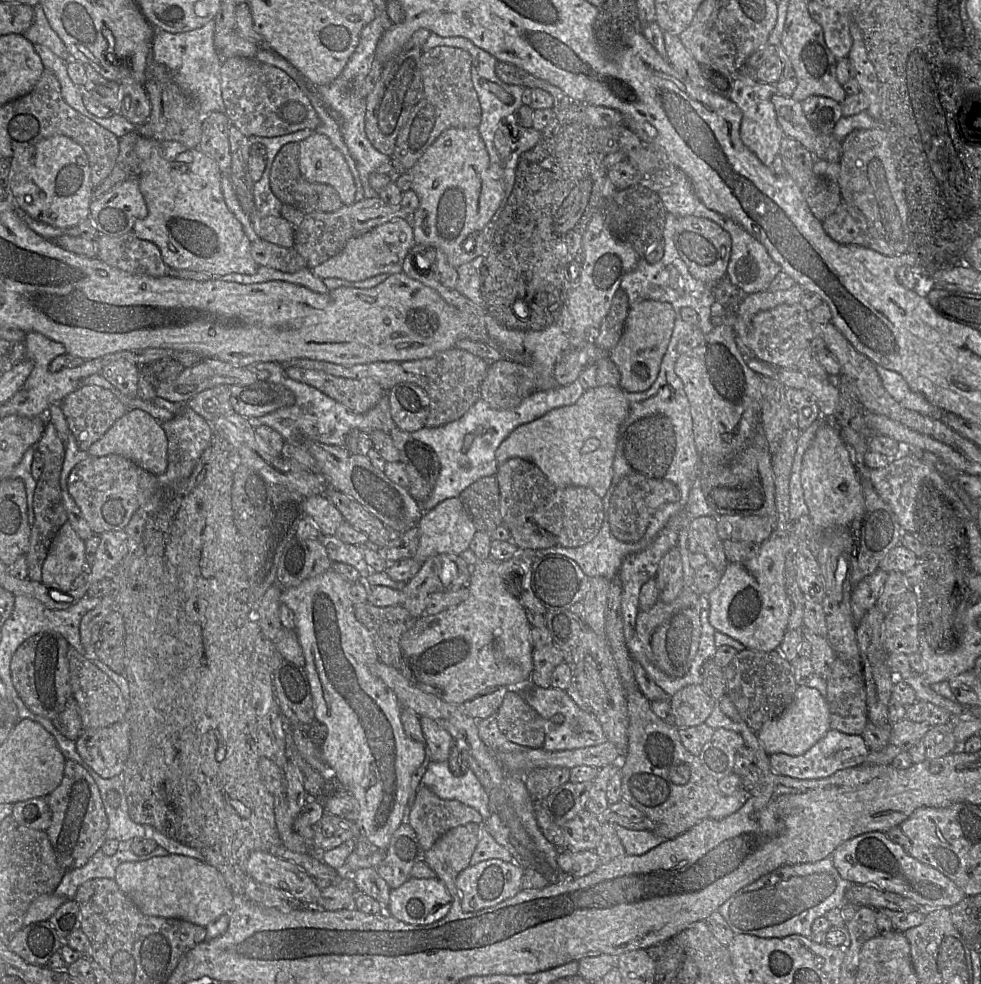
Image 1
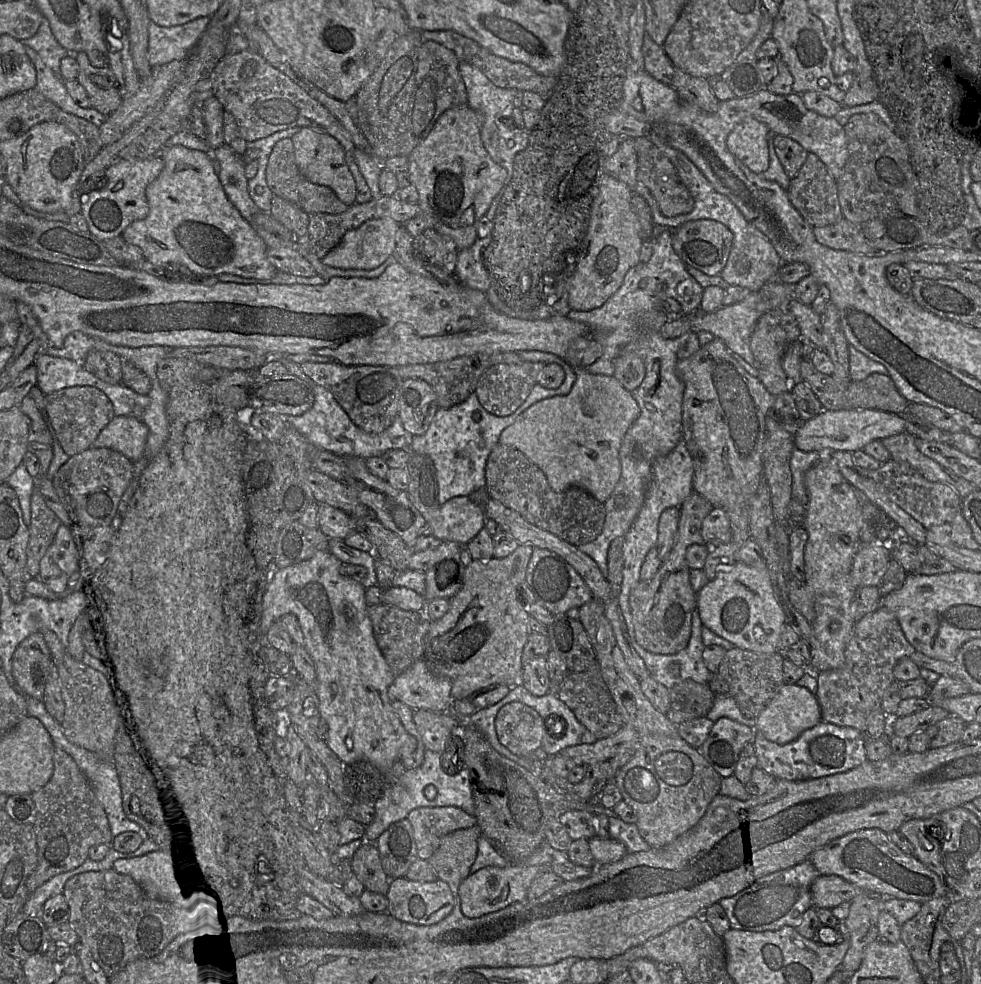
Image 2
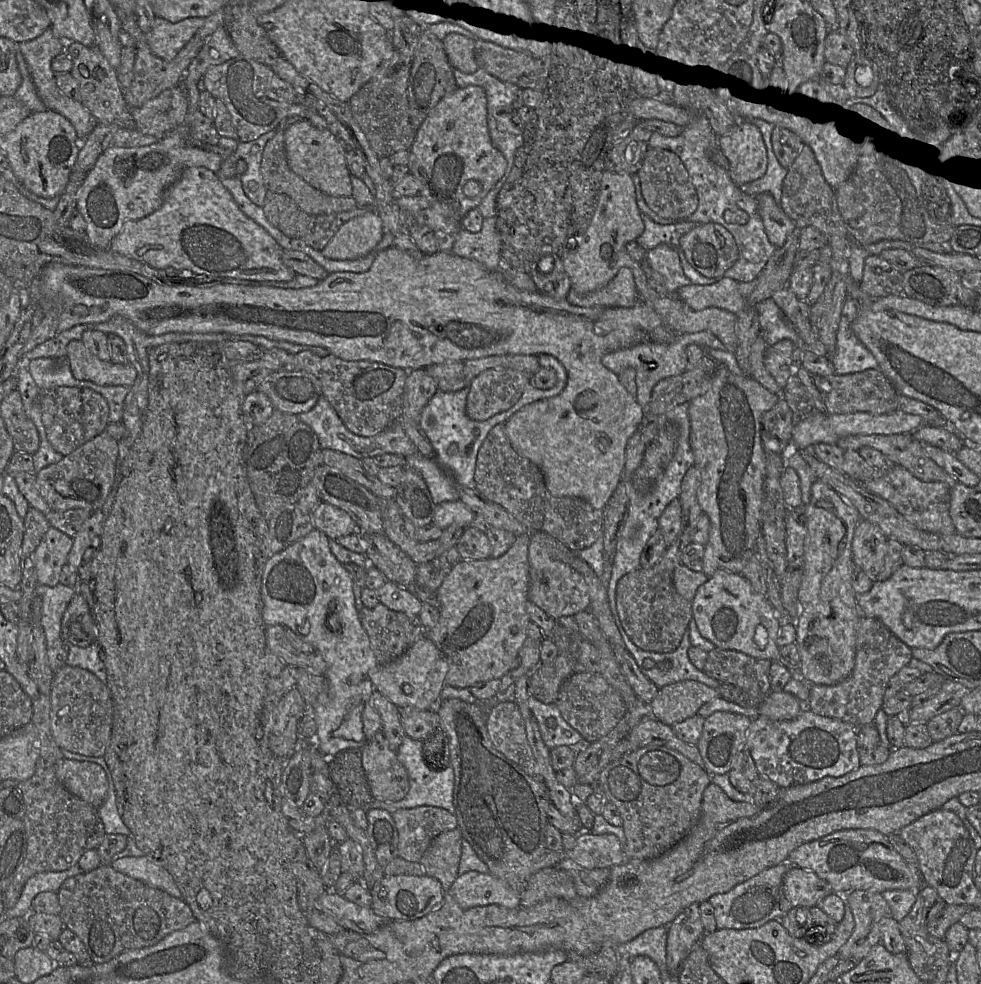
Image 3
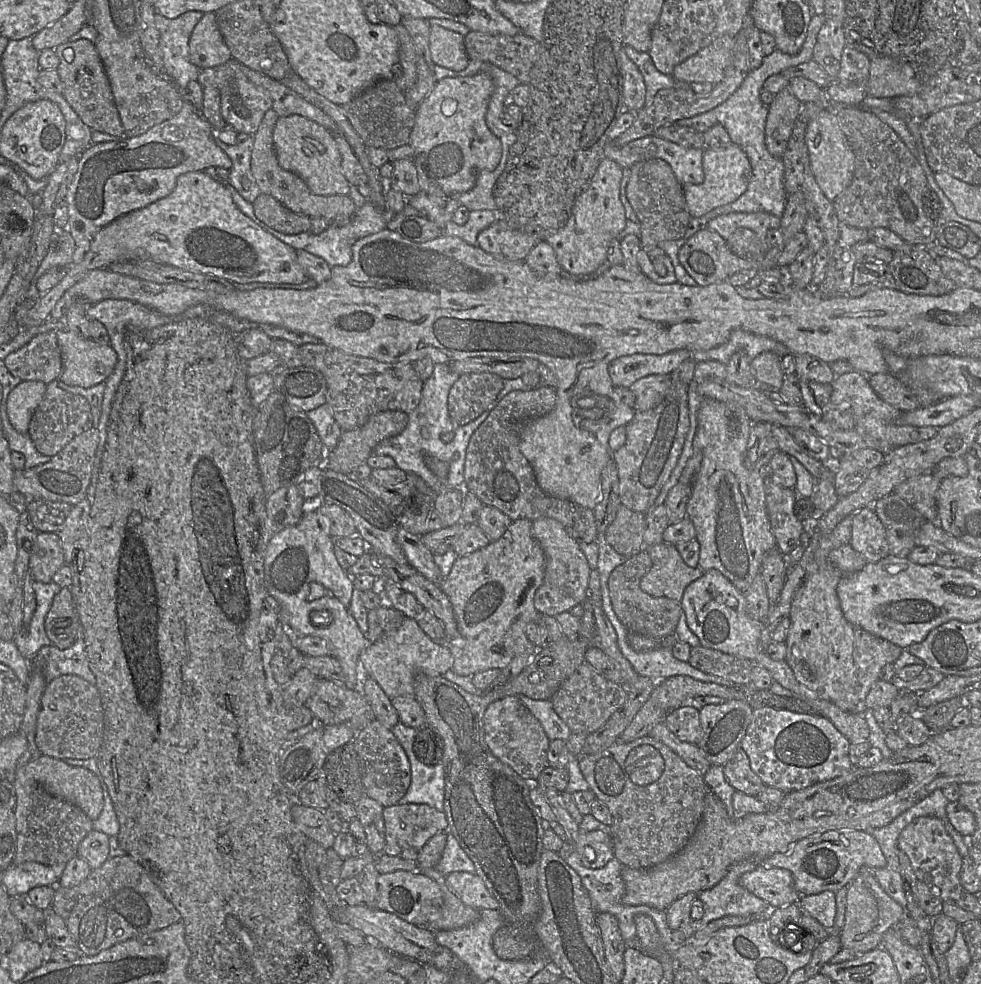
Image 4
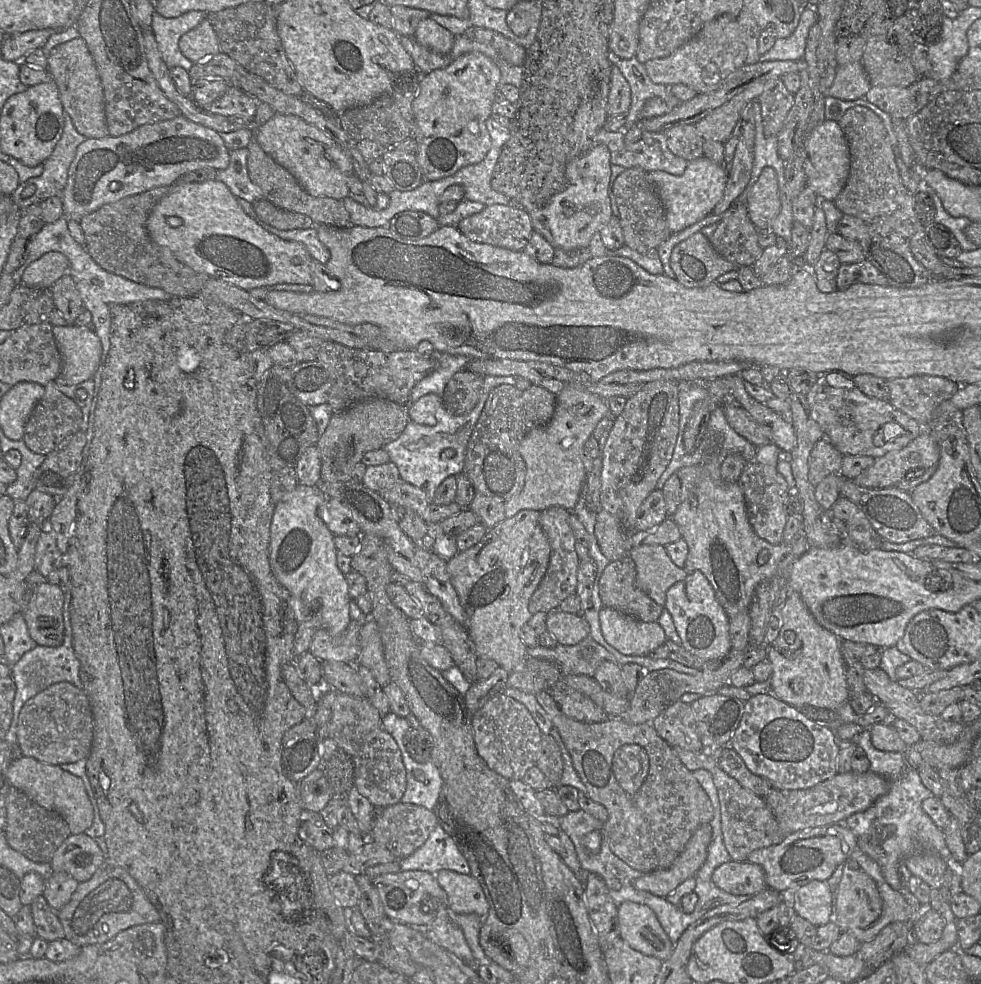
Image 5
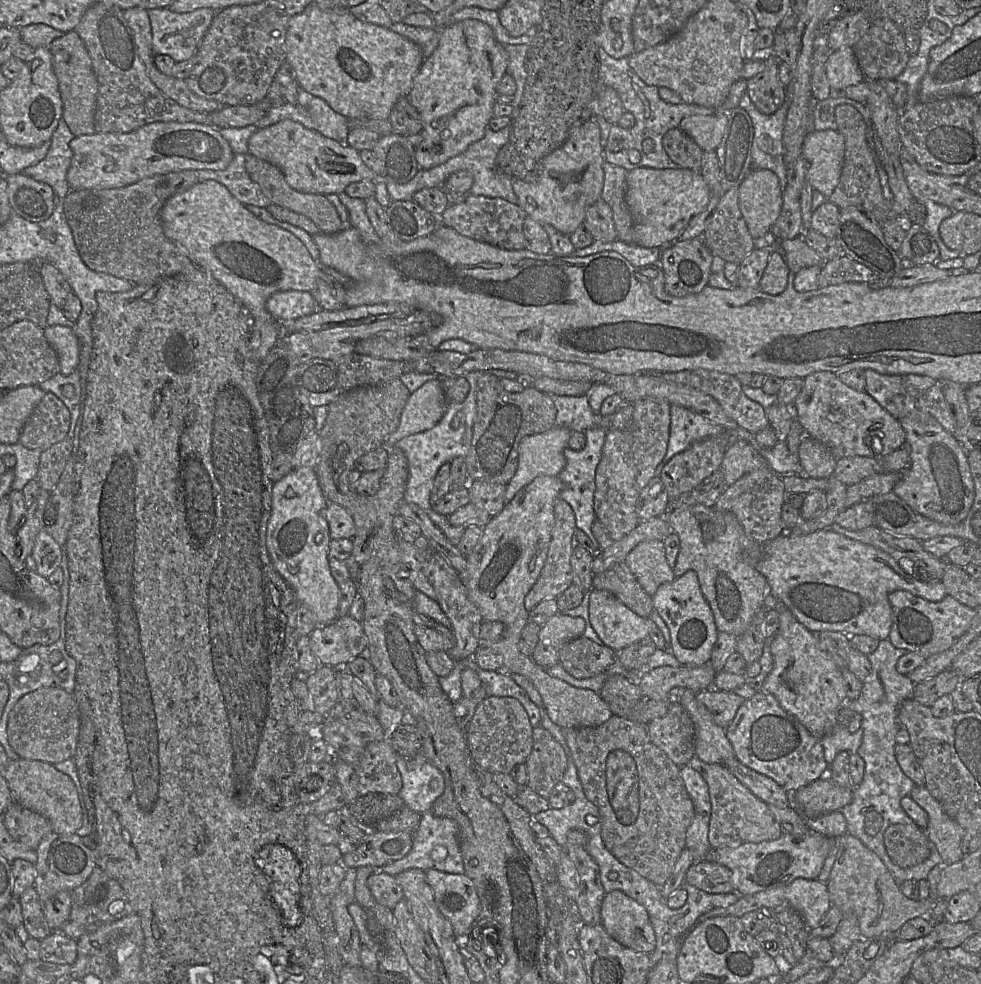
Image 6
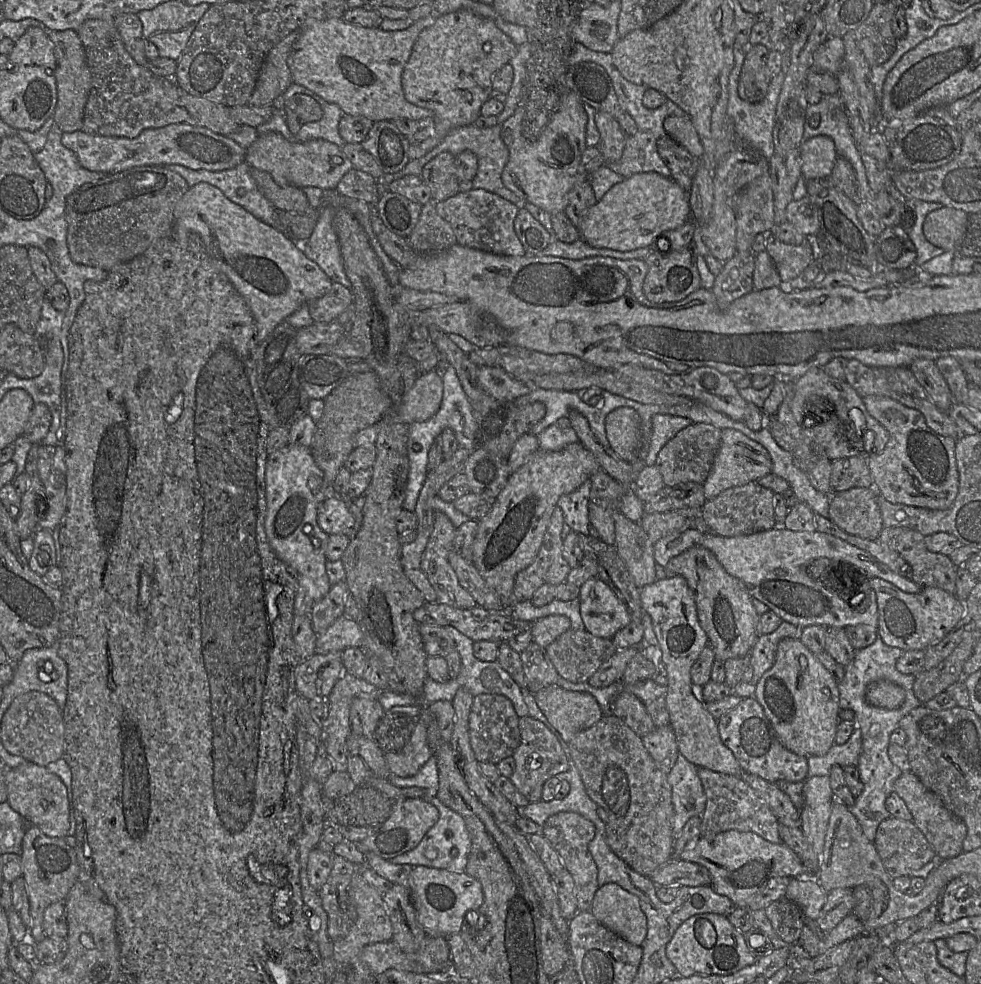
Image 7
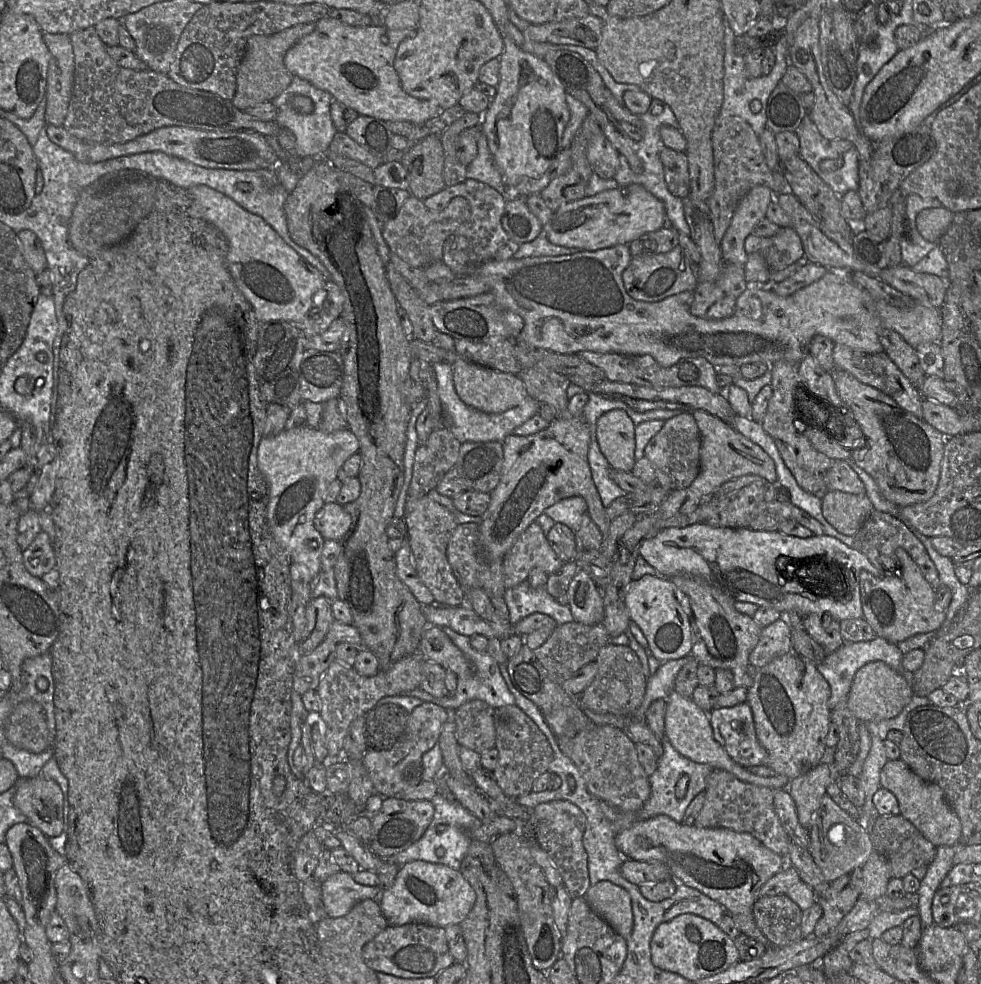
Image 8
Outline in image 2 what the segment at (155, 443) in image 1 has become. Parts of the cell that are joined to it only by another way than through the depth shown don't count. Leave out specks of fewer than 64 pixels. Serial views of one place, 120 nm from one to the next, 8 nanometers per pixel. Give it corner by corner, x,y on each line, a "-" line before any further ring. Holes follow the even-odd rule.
115,416
92,446
116,450
131,461
138,462
145,457
148,432
148,427
139,418

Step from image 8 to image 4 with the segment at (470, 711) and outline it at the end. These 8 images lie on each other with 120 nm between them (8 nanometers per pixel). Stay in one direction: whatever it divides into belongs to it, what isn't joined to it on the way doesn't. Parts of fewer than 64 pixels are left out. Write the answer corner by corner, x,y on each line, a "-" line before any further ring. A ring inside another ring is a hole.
508,696
491,703
483,717
484,740
491,753
511,767
523,779
534,783
548,767
549,738
536,717
517,696

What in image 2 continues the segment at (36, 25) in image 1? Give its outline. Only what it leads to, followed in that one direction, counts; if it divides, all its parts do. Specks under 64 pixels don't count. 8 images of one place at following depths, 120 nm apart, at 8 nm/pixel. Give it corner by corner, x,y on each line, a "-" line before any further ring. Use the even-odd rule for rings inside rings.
45,16
35,35
21,41
25,46
34,49
44,64
61,76
60,63
65,56
69,55
69,52
58,42

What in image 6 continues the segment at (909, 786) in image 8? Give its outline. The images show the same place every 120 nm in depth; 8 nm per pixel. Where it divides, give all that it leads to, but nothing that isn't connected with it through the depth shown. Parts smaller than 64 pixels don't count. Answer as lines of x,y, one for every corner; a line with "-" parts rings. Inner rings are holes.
915,785
909,797
926,811
928,821
924,831
937,848
942,863
948,865
960,861
965,856
963,827
944,811
925,786

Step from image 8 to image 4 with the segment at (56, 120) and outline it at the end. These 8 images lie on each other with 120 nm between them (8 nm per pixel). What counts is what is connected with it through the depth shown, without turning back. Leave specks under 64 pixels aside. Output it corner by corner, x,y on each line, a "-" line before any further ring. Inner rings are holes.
81,38
74,42
65,42
54,50
60,59
56,71
63,84
61,94
81,120
93,131
104,132
112,136
123,136
124,129
111,86
94,43

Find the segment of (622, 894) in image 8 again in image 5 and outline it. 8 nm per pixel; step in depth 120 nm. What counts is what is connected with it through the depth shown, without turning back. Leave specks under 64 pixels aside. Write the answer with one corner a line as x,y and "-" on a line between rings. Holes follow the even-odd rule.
623,902
617,906
617,920
620,938
632,949
662,962
669,959
674,946
649,907

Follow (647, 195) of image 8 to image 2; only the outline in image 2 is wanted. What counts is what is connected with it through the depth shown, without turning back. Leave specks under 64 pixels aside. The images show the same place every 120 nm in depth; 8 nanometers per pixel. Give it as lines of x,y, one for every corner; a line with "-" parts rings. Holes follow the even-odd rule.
753,118
739,123
727,137
730,153
752,172
762,174
770,166
769,127

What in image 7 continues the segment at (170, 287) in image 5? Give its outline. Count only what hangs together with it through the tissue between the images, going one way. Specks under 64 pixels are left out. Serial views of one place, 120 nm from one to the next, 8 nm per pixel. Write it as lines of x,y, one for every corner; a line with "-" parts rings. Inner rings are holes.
137,166
83,184
66,199
67,245
72,260
109,272
143,254
155,241
171,237
173,209
189,188
182,176
165,166

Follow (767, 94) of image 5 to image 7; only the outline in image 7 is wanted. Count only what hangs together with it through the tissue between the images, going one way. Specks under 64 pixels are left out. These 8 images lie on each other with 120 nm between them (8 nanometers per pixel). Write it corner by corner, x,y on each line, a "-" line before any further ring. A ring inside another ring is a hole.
761,44
749,46
738,85
738,94
746,102
757,103
767,95
771,80
767,69
769,52

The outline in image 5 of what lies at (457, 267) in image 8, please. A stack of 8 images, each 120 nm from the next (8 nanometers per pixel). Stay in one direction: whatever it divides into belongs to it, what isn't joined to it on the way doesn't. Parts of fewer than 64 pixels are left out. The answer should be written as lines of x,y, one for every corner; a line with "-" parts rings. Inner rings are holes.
494,204
457,224
469,240
512,251
524,251
534,229
527,211
515,206

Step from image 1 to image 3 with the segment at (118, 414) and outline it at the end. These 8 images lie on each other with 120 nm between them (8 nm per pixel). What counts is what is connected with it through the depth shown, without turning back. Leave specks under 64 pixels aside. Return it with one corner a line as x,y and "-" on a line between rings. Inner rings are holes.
54,387
42,391
39,404
47,438
52,447
64,456
105,431
109,423
109,405
106,399
90,388

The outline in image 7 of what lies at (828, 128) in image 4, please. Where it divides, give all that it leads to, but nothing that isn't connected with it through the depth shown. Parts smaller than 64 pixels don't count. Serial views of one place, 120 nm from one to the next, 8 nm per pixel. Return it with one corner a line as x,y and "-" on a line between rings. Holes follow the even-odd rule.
816,136
800,147
802,173
805,179
829,179
838,159
834,141
828,136

